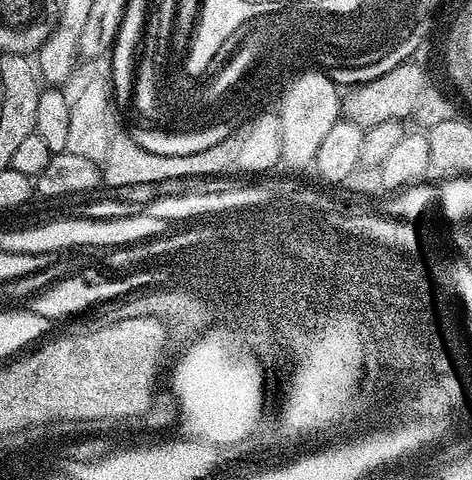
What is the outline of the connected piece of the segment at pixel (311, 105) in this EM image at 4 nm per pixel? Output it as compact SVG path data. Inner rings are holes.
M305 69L289 79L280 95L282 107L278 110L278 134L282 137L282 158L294 170L309 167L316 156L316 148L328 136L332 124L340 120L343 95L338 86L321 69Z

